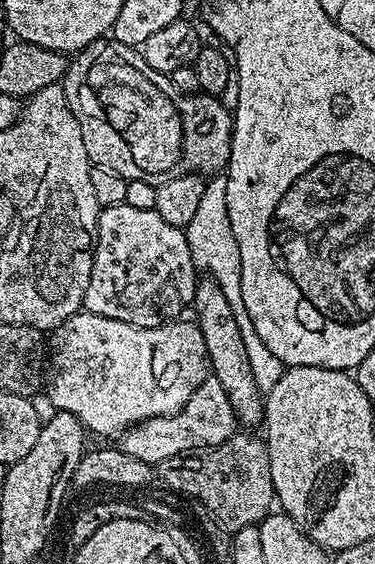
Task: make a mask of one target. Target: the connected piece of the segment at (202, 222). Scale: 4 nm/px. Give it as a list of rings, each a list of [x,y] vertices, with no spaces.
[[[215,176],[207,182],[205,192],[201,192],[197,213],[193,220],[189,220],[185,233],[196,271],[221,284],[221,292],[225,292],[225,300],[229,300],[229,308],[233,308],[233,316],[237,316],[237,325],[245,340],[245,352],[249,352],[250,370],[253,371],[257,388],[264,392],[271,390],[273,384],[281,380],[285,367],[277,356],[273,356],[273,352],[269,352],[269,348],[265,348],[265,344],[261,344],[261,336],[257,336],[257,328],[253,328],[253,320],[249,320],[249,312],[245,312],[245,300],[241,300],[241,252],[233,236],[233,224],[229,224],[226,177]]]

